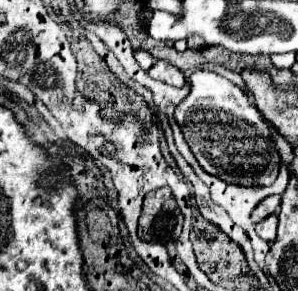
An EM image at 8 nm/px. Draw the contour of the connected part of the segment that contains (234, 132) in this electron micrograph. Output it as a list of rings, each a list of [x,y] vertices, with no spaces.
[[[195,71],[191,75],[191,93],[175,109],[175,119],[191,153],[209,175],[245,187],[269,187],[277,179],[281,159],[269,125],[249,101],[249,95],[229,79],[211,71]]]

